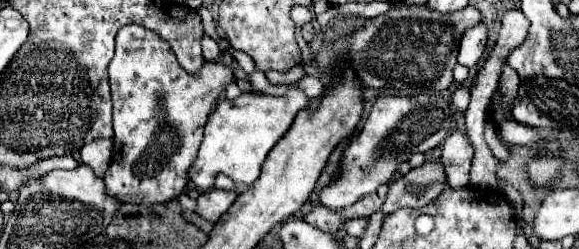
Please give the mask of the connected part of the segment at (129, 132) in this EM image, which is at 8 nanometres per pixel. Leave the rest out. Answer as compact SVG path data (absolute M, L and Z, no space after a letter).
M124 26L116 34L116 54L108 66L114 102L114 156L104 174L108 194L132 204L158 204L176 200L188 184L188 168L196 160L202 144L206 118L214 110L222 92L236 82L232 70L222 62L204 62L200 72L186 74L170 44L142 26Z

